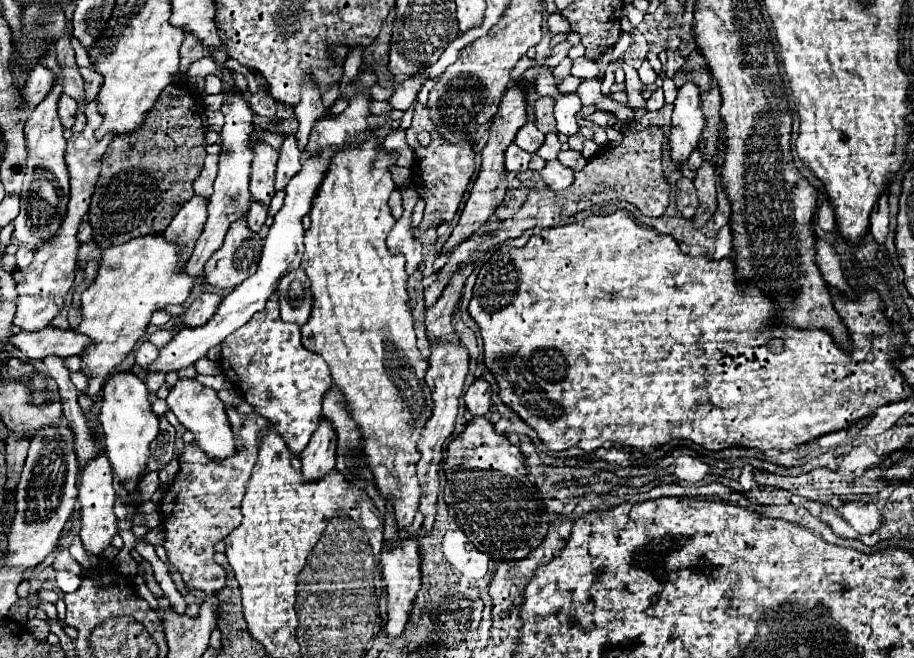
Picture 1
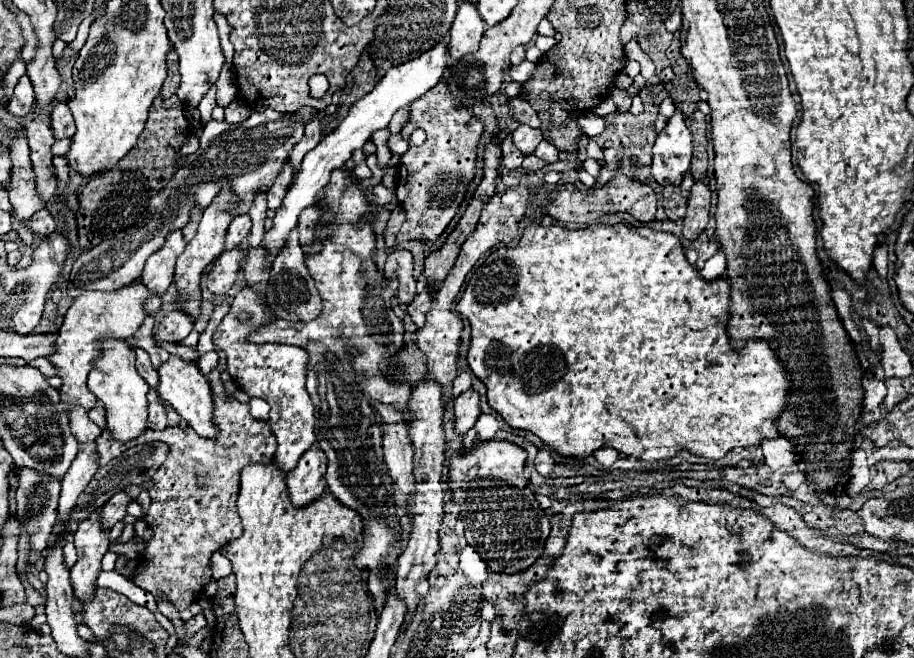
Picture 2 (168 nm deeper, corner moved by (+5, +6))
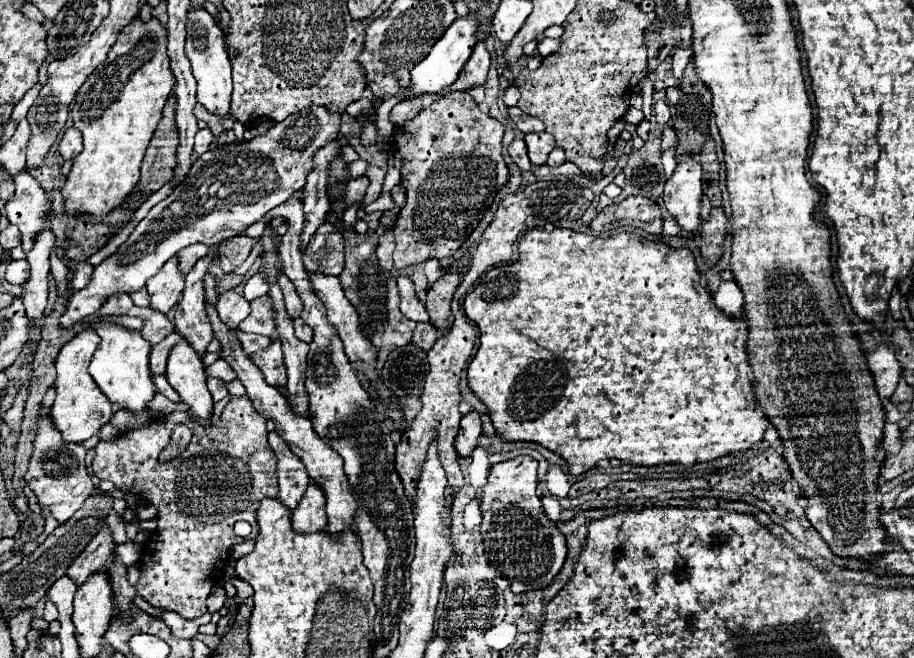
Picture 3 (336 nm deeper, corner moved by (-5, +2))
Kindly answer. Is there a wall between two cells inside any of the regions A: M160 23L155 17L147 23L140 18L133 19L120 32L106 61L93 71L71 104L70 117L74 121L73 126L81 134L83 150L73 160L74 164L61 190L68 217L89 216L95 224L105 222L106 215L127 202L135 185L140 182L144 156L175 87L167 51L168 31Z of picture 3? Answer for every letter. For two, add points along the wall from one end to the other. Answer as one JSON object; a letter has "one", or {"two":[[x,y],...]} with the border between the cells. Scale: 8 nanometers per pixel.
{"A":"one"}

